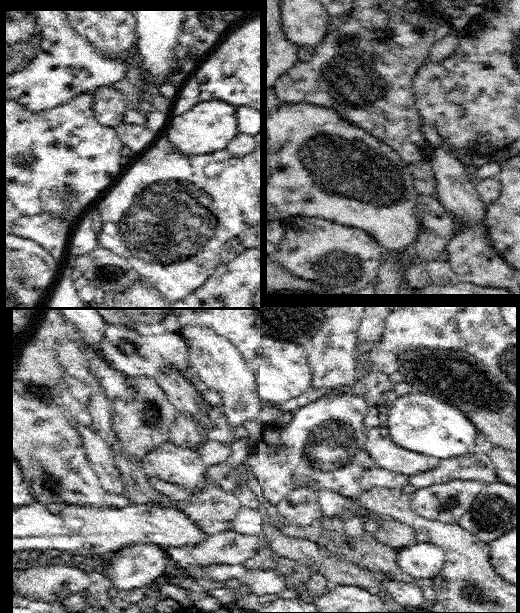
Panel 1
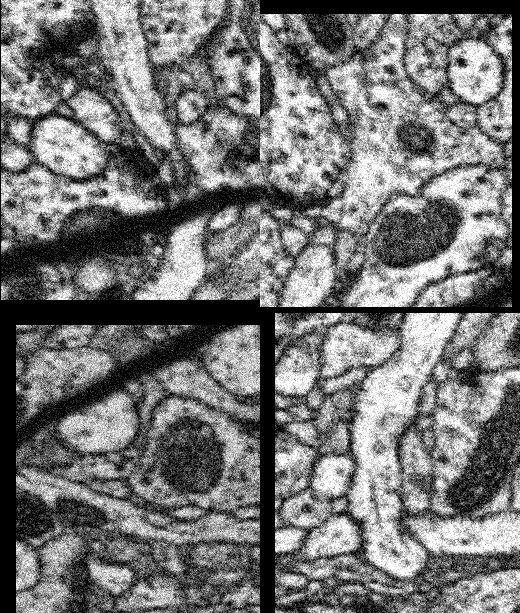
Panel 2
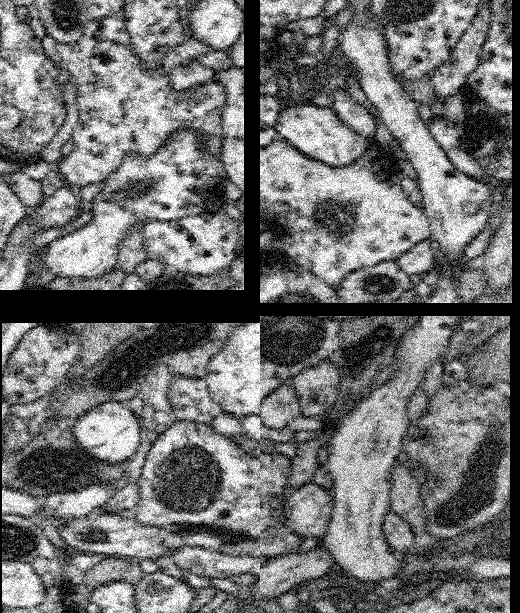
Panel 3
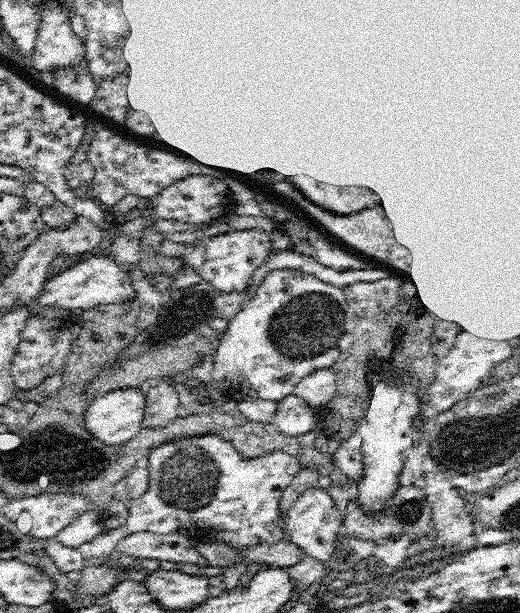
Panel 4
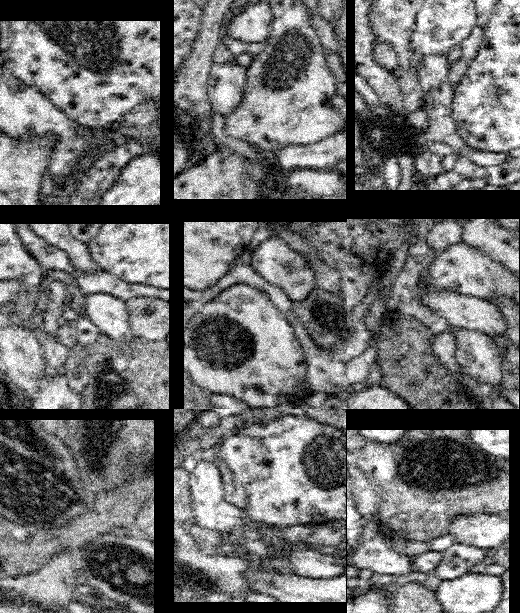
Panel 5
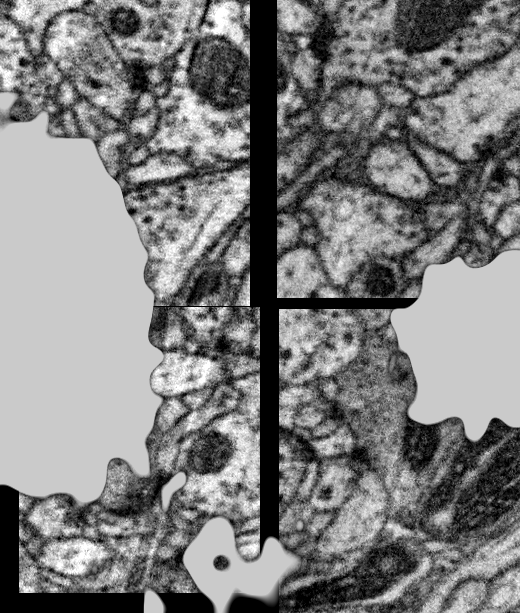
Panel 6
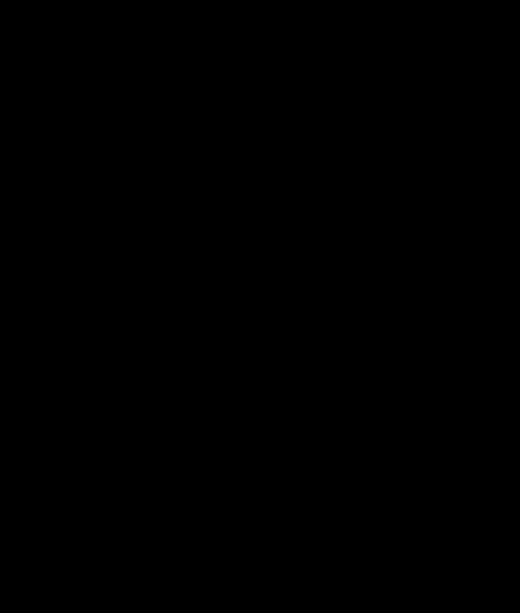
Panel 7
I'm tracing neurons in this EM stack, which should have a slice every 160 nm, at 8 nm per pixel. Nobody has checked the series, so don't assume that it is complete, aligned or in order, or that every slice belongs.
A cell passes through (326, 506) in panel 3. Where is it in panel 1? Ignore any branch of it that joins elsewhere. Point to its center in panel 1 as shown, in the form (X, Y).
(180, 464)

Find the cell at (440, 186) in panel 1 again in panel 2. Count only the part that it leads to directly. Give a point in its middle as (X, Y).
(314, 278)

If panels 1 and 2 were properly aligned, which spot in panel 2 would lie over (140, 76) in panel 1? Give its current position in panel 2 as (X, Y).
(141, 66)

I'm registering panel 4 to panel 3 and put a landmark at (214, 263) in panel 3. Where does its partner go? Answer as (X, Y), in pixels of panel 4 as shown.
(232, 282)

